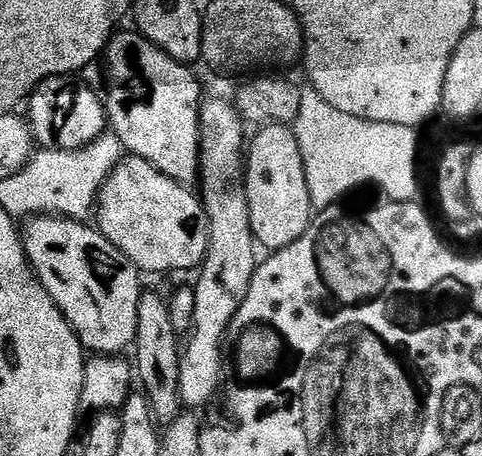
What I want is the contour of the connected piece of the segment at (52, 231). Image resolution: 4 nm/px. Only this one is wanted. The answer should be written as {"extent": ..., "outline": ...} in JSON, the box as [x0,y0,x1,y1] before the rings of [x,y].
{"extent":[21,215,142,357],"outline":[[[34,215],[24,224],[21,244],[25,246],[25,256],[29,258],[33,274],[41,280],[43,289],[47,289],[86,352],[117,357],[125,353],[121,351],[128,347],[130,350],[137,341],[137,310],[141,304],[142,276],[139,268],[119,248],[111,245],[107,237],[103,237],[92,226],[85,226],[89,225],[76,219],[63,219],[59,215]]]}

